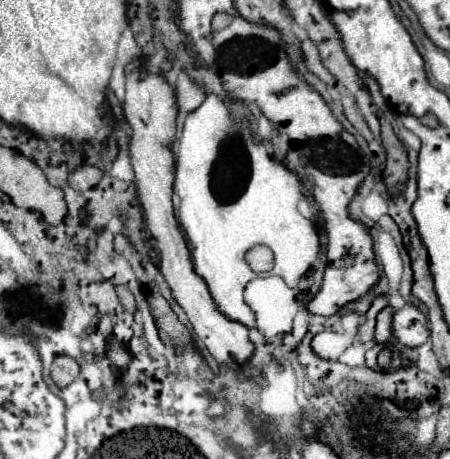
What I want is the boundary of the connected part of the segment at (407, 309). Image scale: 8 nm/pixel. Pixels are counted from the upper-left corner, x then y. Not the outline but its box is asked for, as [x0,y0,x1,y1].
[392,302,430,348]

